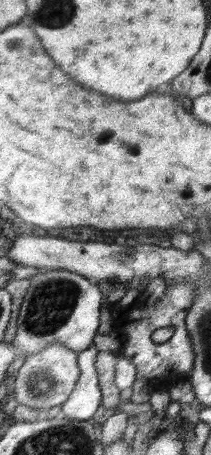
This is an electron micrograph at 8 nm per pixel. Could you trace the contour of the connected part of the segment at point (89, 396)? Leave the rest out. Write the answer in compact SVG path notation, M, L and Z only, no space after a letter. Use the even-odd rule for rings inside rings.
M94 344L77 356L81 370L74 390L65 403L61 404L61 416L77 421L91 419L102 401L101 389L98 385L97 371L95 371L95 356L97 349Z

